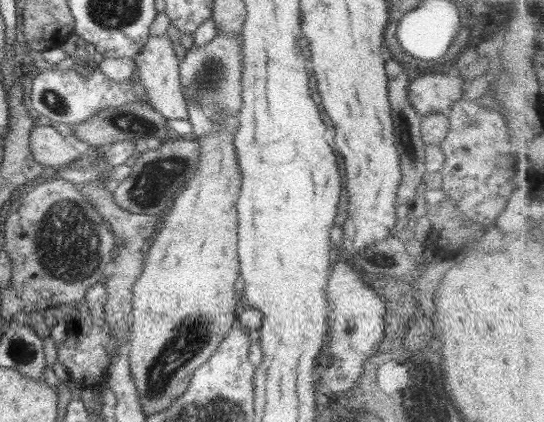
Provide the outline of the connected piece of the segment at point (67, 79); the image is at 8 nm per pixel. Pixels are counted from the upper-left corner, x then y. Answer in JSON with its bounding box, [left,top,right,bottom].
[30,64,148,125]

